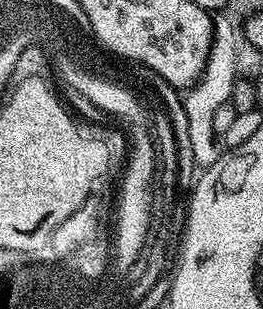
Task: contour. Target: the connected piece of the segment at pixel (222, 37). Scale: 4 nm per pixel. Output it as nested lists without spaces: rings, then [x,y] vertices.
[[[227,17],[215,21],[215,38],[211,41],[211,50],[205,71],[199,80],[186,90],[183,101],[183,113],[187,116],[187,145],[191,148],[191,157],[200,165],[200,170],[206,171],[210,165],[217,163],[221,156],[221,141],[213,127],[213,114],[217,107],[228,104],[231,92],[239,73],[239,53],[235,50],[237,29],[231,26]]]

